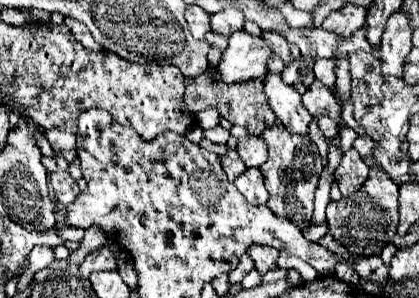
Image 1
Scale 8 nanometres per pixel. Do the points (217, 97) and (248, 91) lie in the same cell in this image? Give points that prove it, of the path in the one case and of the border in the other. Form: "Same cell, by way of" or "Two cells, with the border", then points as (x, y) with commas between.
Same cell, by way of (232, 94)

